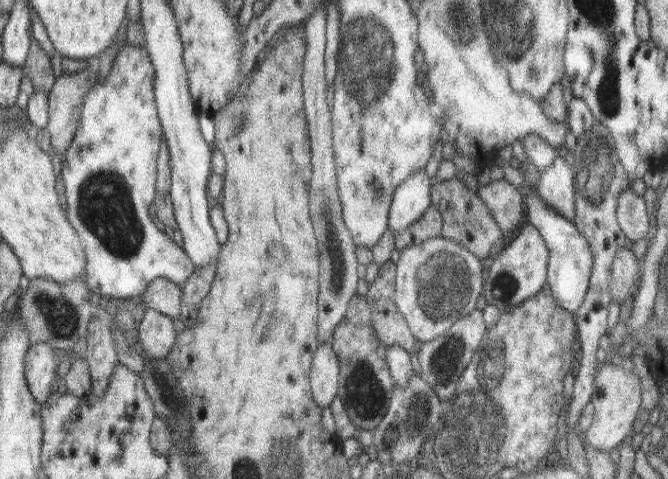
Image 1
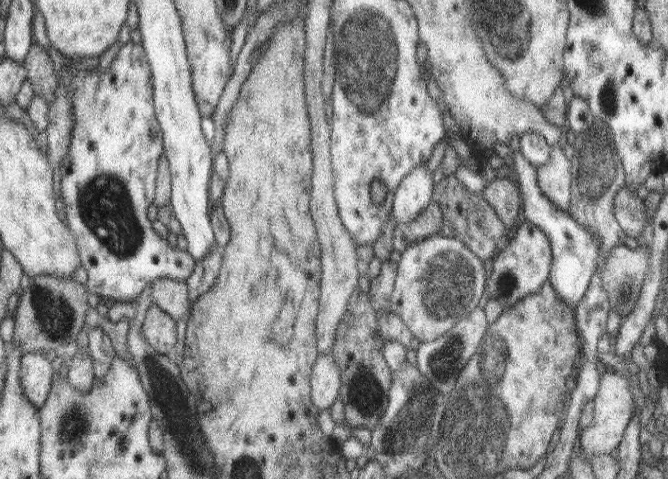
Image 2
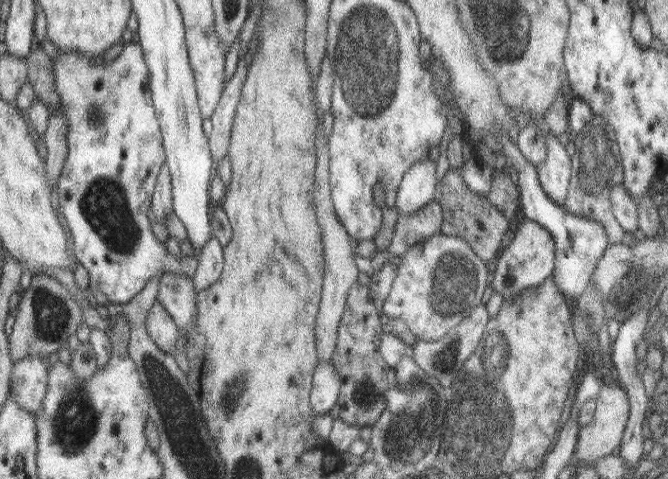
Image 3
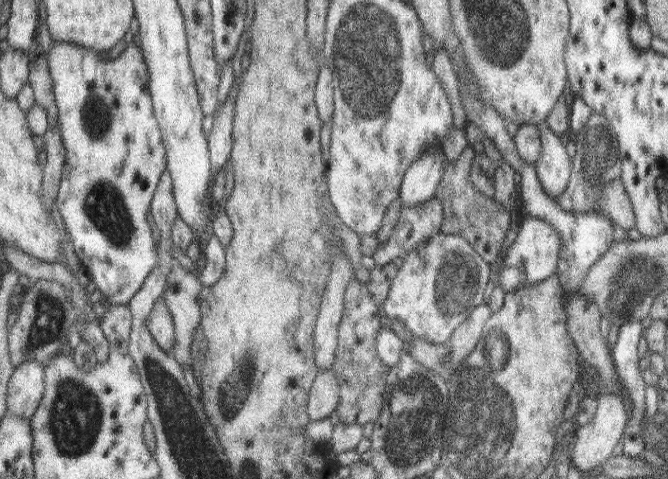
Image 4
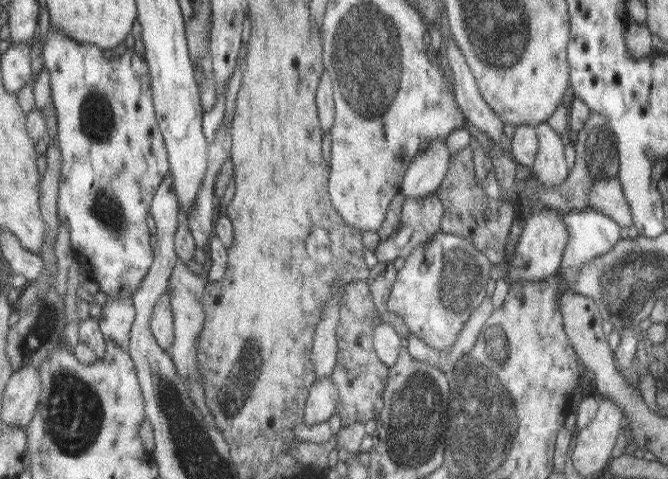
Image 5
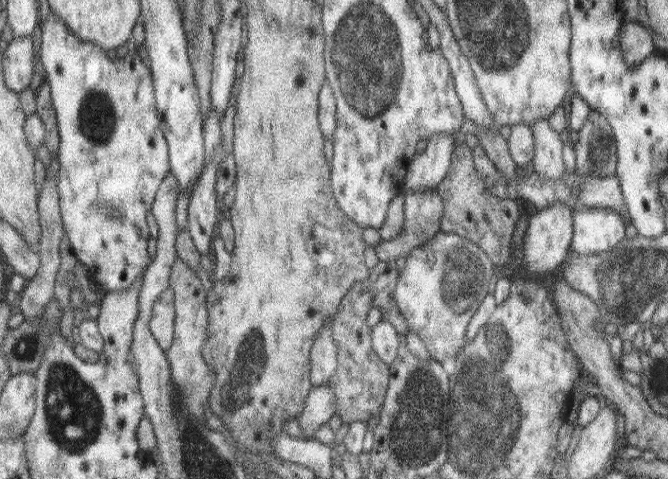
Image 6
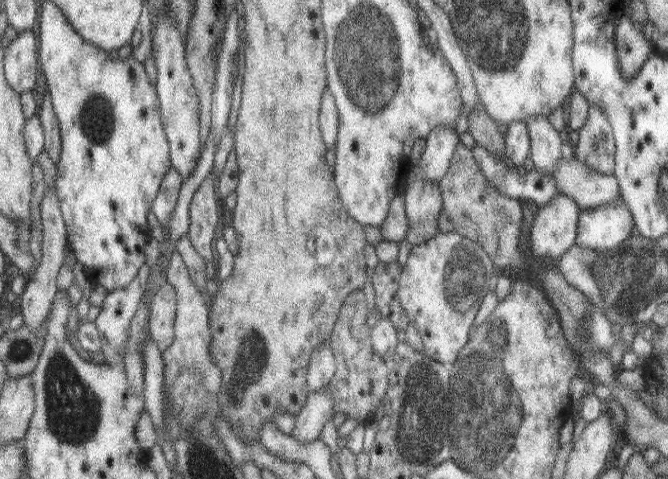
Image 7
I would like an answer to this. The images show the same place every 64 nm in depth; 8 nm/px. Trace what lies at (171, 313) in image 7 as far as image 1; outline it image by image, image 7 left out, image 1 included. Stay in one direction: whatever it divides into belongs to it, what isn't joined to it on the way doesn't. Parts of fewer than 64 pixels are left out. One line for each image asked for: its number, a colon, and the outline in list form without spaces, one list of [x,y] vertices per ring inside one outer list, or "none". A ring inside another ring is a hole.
1: [[[147,310],[143,320],[139,322],[139,336],[137,336],[141,352],[149,358],[167,358],[175,350],[179,342],[179,334],[173,328],[173,322],[169,316]]]
2: [[[151,306],[147,310],[145,322],[141,326],[145,340],[165,356],[175,358],[175,342],[177,342],[177,330],[175,330],[175,318],[165,314],[161,308]]]
3: [[[155,302],[149,310],[145,330],[159,350],[167,354],[175,352],[179,326],[175,326],[175,318],[171,318],[171,314],[167,314],[167,310],[159,302]]]
4: [[[163,298],[155,300],[155,306],[149,314],[147,330],[163,352],[171,352],[171,348],[175,348],[175,342],[177,342],[175,320],[173,320],[173,316],[171,316],[171,312],[169,312]]]
5: [[[165,292],[157,300],[149,326],[151,326],[153,338],[159,342],[159,348],[161,350],[169,350],[171,344],[175,342],[175,314],[171,312],[169,292]]]
6: [[[167,288],[159,300],[153,304],[153,316],[149,320],[149,330],[153,338],[159,342],[161,350],[171,348],[175,342],[175,294],[171,288]]]

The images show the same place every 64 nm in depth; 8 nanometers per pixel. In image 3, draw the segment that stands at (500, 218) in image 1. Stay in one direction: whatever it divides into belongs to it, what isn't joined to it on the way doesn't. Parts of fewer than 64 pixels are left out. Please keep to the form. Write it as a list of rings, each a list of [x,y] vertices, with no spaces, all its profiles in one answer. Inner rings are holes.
[[[497,172],[499,176],[495,176],[491,180],[491,192],[487,192],[487,198],[491,204],[495,204],[503,214],[505,218],[513,220],[515,218],[515,212],[519,210],[521,206],[521,192],[519,192],[519,186],[511,184],[513,180],[509,178],[507,172]]]

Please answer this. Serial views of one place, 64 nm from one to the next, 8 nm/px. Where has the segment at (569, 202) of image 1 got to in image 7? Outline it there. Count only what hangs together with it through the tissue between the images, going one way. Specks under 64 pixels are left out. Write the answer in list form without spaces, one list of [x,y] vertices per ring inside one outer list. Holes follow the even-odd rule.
[[[533,116],[525,120],[527,132],[531,138],[531,160],[535,164],[535,170],[553,174],[557,162],[561,160],[561,136],[559,130],[553,128],[549,118],[545,116]]]

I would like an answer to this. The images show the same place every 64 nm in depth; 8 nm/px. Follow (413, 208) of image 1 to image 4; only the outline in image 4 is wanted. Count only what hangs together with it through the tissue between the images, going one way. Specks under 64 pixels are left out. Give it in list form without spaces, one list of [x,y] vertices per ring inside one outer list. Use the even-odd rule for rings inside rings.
[[[441,144],[435,146],[435,152],[421,154],[407,170],[403,176],[403,182],[399,186],[399,198],[403,200],[405,206],[415,206],[425,200],[435,198],[437,190],[443,188],[443,160],[447,154],[441,150]]]

